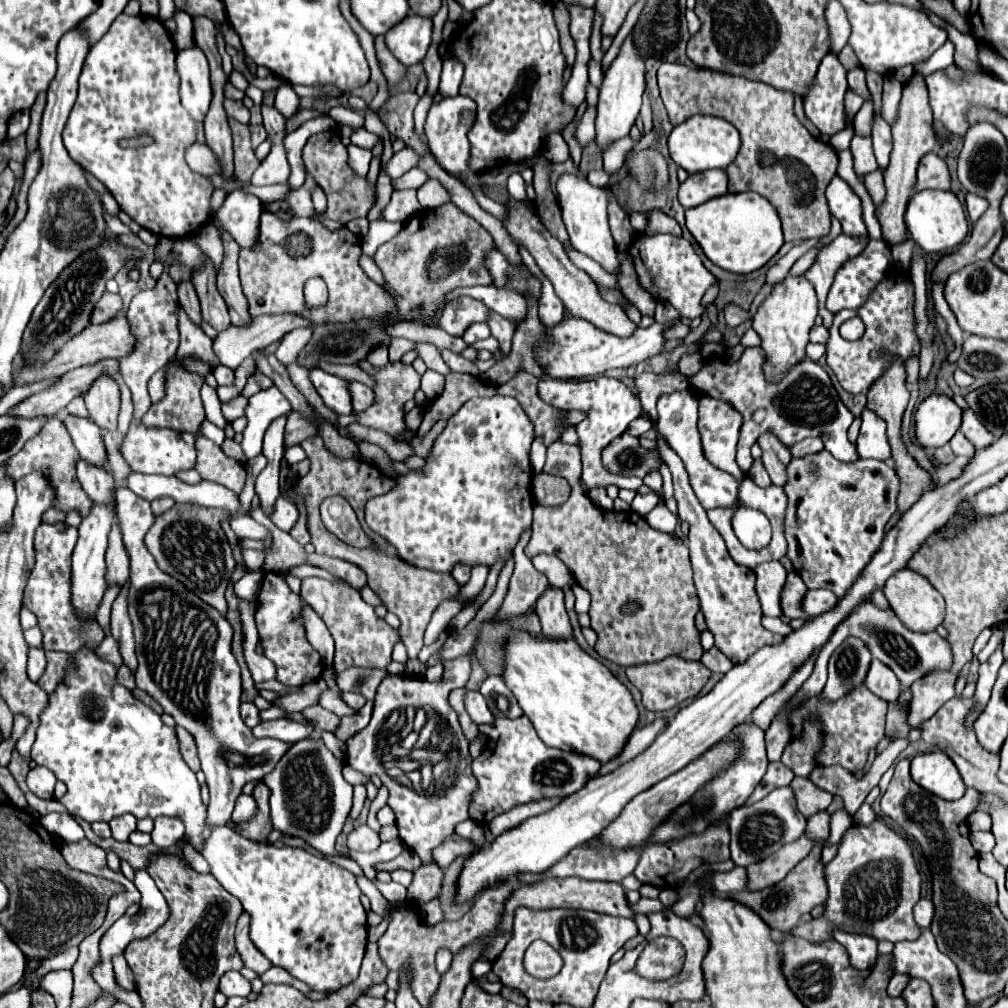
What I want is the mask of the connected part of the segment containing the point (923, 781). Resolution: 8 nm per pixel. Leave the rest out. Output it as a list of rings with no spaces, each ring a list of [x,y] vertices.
[[[944,752],[914,756],[910,772],[916,784],[944,800],[958,800],[964,796],[966,786],[954,762]]]

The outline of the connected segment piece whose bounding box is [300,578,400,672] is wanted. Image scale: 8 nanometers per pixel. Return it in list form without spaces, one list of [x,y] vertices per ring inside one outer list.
[[[304,578],[302,580],[302,600],[324,620],[336,642],[334,670],[344,672],[352,666],[368,670],[386,670],[390,664],[390,654],[394,644],[400,640],[398,630],[390,628],[382,618],[376,616],[374,608],[366,604],[360,592],[348,584],[328,582],[324,578]]]

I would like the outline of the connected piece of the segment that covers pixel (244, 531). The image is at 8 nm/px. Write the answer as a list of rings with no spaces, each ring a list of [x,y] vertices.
[[[250,516],[244,520],[244,518],[236,518],[230,522],[232,530],[236,532],[238,538],[254,538],[254,540],[264,540],[266,536],[270,536],[270,532],[260,526],[258,522],[254,522]]]

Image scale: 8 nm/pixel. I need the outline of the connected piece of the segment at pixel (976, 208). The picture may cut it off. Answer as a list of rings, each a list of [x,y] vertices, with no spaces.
[[[968,194],[966,196],[966,210],[968,210],[970,220],[976,222],[988,210],[988,200],[986,198],[980,198],[976,194]]]

